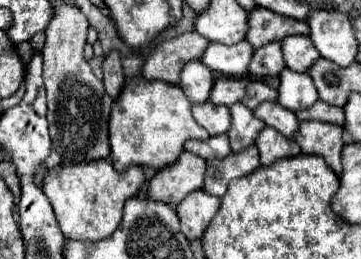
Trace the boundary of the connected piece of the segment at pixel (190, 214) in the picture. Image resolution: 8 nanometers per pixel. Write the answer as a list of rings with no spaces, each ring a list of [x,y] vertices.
[[[194,191],[192,195],[186,195],[186,199],[176,207],[184,237],[188,241],[202,239],[206,227],[218,213],[218,207],[220,199],[206,191]]]

